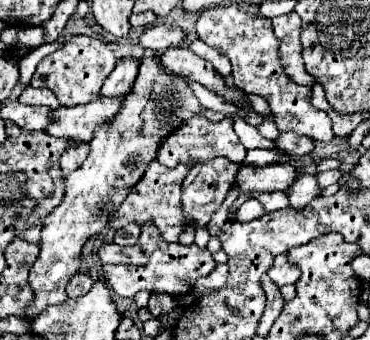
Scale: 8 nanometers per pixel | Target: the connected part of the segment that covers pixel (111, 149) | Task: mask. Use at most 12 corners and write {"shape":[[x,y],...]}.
{"shape":[[144,50],[114,118],[66,176],[30,268],[26,316],[68,298],[86,240],[202,108]]}

